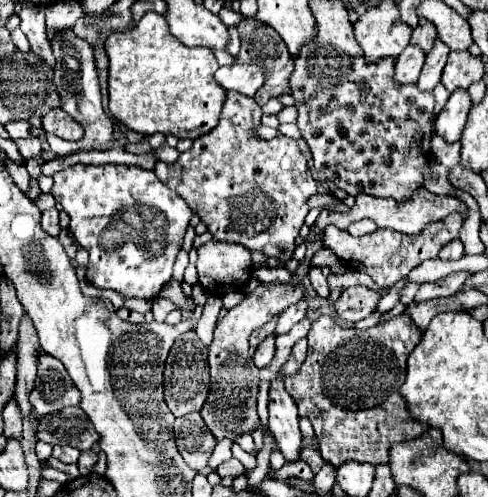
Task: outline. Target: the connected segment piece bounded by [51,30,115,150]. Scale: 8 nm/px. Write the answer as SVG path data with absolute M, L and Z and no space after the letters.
M73 30L61 32L53 42L53 54L57 58L55 74L53 74L53 84L55 92L61 98L61 110L65 110L69 116L73 116L85 130L85 136L81 142L85 144L85 150L93 150L93 146L103 146L107 142L113 142L113 120L105 114L103 104L101 104L101 92L99 92L99 80L97 80L97 70L93 64L93 54L89 50L89 44L85 40L79 40L73 36Z

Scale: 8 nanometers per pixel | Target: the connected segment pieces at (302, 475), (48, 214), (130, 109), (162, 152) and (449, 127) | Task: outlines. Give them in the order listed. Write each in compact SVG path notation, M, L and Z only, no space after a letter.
M298 460L292 463L285 463L276 473L271 470L268 473L270 478L286 480L291 476L296 476L303 480L313 480L314 474L310 466L303 460Z
M51 208L51 210L45 210L43 216L41 216L41 226L47 234L51 236L57 236L59 234L59 210L57 208Z
M147 12L131 30L111 32L105 50L109 54L109 112L117 122L123 122L129 130L139 132L143 136L151 136L155 132L173 134L181 138L199 138L211 132L217 122L225 102L225 90L215 82L213 74L219 68L213 52L209 48L187 48L181 44L171 32L169 24L161 14Z
M163 144L163 146L161 146L161 148L157 148L155 152L157 152L155 156L157 156L159 160L167 162L167 164L175 164L175 162L177 162L177 158L179 158L179 150L177 150L177 148L171 148L169 144Z
M453 92L443 108L443 112L439 114L439 118L435 120L435 134L443 136L447 140L447 144L453 144L461 138L461 132L465 128L467 116L471 110L471 100L469 100L469 92Z

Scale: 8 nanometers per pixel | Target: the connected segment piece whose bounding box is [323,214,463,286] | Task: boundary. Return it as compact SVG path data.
M451 214L445 220L429 224L417 236L407 236L407 234L401 234L401 232L395 232L395 230L381 230L379 228L373 234L365 234L365 236L355 238L345 230L339 230L335 226L327 226L323 244L327 248L331 248L343 262L347 262L349 268L369 274L379 286L393 286L395 282L405 278L415 266L419 266L421 262L425 262L429 258L435 258L437 252L447 242L451 242L459 236L461 226L463 226L463 220L461 220L459 214Z

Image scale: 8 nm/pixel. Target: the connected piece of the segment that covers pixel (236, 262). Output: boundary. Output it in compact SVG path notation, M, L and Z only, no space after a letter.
M209 240L197 252L199 284L213 294L239 290L251 278L251 252L241 244Z

